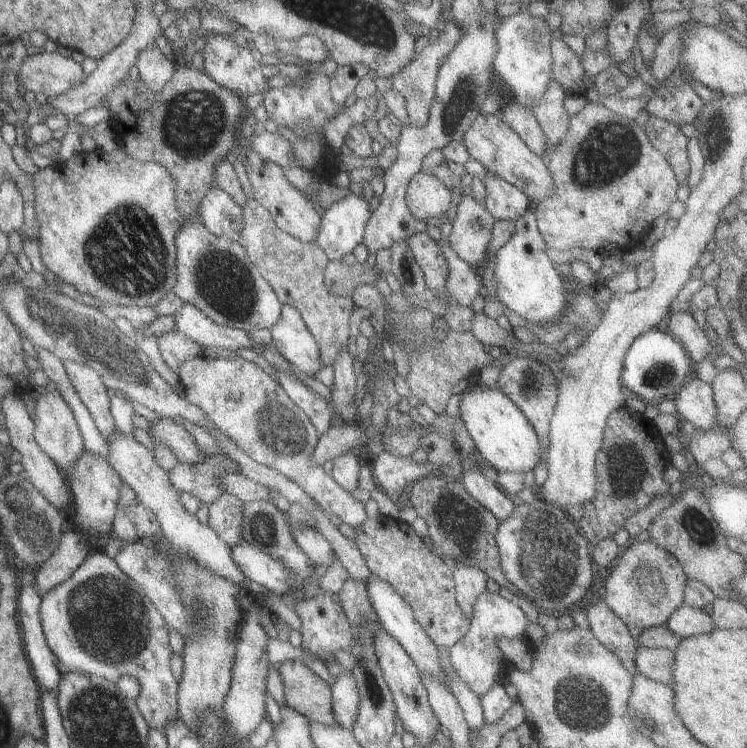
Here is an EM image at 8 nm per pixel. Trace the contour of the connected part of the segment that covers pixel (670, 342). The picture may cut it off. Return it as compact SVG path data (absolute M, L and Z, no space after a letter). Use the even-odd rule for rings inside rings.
M655 326L635 338L625 352L623 368L621 368L621 386L643 398L647 404L657 404L667 398L675 398L679 388L693 376L695 366L681 346L663 326Z

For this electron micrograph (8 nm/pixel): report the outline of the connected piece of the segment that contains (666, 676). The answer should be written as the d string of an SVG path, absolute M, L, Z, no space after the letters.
M639 648L635 652L635 668L637 674L671 686L671 674L673 674L673 662L675 662L675 652L671 650L649 650L649 648Z

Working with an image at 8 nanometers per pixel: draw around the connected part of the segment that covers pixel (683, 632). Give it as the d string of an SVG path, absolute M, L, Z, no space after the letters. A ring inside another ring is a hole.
M691 606L677 608L669 616L665 626L673 634L677 634L681 640L691 638L691 636L703 636L703 634L715 630L715 624L711 620L709 610L699 610L699 608L691 608Z

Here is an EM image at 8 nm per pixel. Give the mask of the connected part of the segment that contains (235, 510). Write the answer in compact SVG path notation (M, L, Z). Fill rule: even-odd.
M221 492L219 498L207 504L209 516L207 516L207 526L217 534L219 540L229 544L231 548L235 544L243 542L243 530L241 530L241 508L243 502L227 492Z

